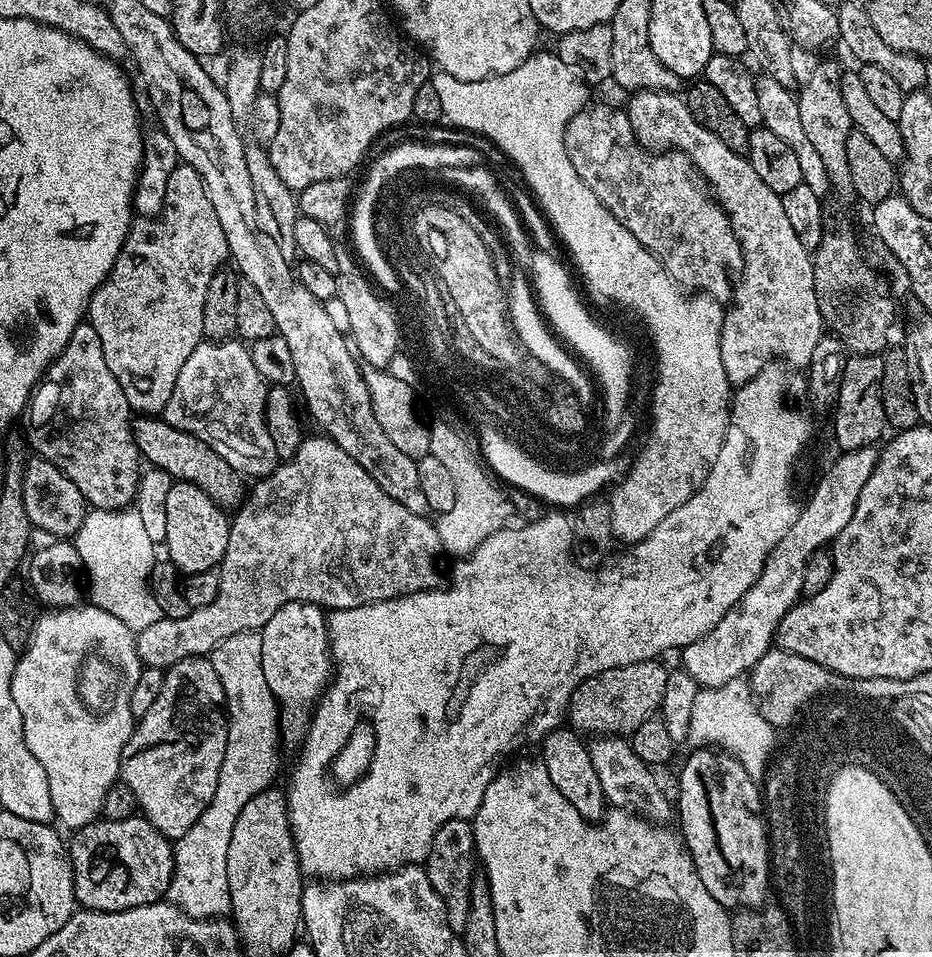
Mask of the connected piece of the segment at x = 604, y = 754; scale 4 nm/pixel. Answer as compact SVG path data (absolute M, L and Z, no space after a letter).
M601 735L588 744L590 762L594 762L594 770L598 773L598 782L602 782L602 794L612 808L622 808L625 812L634 812L649 822L666 822L674 808L667 796L660 789L653 769L638 754L634 754L631 743L618 736Z

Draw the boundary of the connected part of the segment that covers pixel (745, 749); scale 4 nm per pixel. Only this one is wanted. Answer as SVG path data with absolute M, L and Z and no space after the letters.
M739 678L717 688L701 687L691 711L687 743L692 746L715 746L731 756L754 778L768 771L768 765L778 748L777 729L760 713L760 705L752 694L752 685Z

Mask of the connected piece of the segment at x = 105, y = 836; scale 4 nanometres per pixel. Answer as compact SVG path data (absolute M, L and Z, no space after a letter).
M137 814L121 820L98 819L71 833L67 845L72 862L76 903L90 912L121 912L161 903L176 872L173 841Z

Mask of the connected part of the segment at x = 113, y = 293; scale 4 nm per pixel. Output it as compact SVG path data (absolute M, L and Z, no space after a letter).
M183 162L177 163L174 174L170 174L168 202L164 206L163 213L155 218L133 219L132 225L128 227L128 236L124 240L124 245L114 266L107 278L100 283L96 293L93 294L86 313L87 323L92 324L94 330L98 330L98 338L102 341L102 354L106 354L106 366L110 366L110 374L114 374L114 378L118 378L118 386L122 386L122 394L126 394L126 402L132 407L133 413L154 416L163 413L166 402L170 402L170 394L174 390L178 370L182 370L186 358L190 358L190 354L194 354L194 350L205 339L202 326L202 306L206 306L206 286L210 286L210 278L214 278L214 274L225 267L228 259L228 242L226 234L222 230L222 222L218 222L218 214L214 212L214 205L206 194L198 170L194 170L194 166Z

